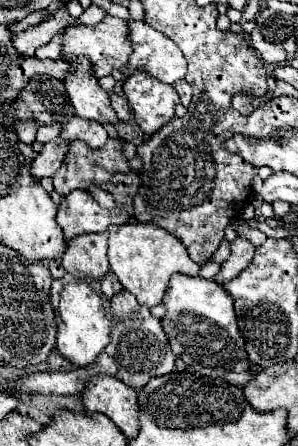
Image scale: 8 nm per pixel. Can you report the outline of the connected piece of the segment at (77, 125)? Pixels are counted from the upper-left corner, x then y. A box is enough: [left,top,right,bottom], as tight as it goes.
[59,116,107,150]

